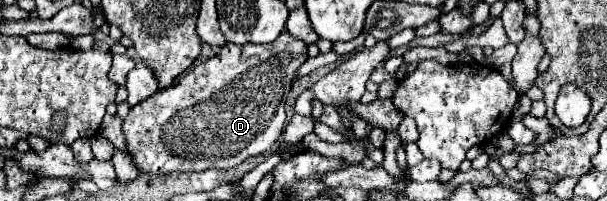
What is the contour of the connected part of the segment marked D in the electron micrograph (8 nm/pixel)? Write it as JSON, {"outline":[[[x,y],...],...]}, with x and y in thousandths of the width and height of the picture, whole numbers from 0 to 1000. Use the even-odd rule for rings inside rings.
{"outline":[[[466,154],[446,224],[420,224],[420,214],[384,224],[384,214],[374,214],[364,244],[364,264],[357,264],[344,303],[325,323],[321,343],[315,343],[305,383],[298,383],[295,413],[288,413],[288,423],[282,423],[275,443],[265,443],[262,463],[255,463],[255,483],[245,483],[245,493],[232,502],[229,522],[216,532],[216,552],[213,552],[213,572],[206,582],[206,612],[203,612],[203,662],[209,682],[209,751],[219,771],[222,821],[232,851],[255,861],[255,871],[272,871],[272,861],[288,861],[288,851],[334,851],[334,841],[348,841],[348,831],[381,841],[381,831],[400,811],[404,791],[410,791],[410,781],[420,781],[420,771],[430,771],[430,761],[443,751],[450,731],[450,711],[460,692],[460,672],[463,672],[463,652],[470,632],[470,493],[473,493],[473,473],[479,453],[479,423],[486,403],[486,363],[502,313],[502,294],[506,294],[506,224],[499,204],[489,204],[473,154]],[[328,632],[341,632],[338,682],[325,682]]]}

